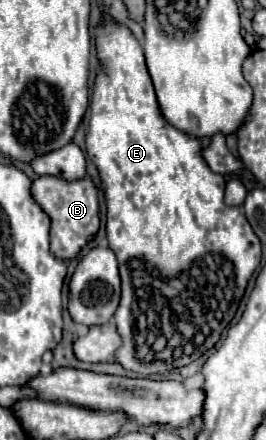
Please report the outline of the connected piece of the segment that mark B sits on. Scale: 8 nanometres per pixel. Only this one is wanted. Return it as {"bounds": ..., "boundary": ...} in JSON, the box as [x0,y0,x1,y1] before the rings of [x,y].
{"bounds":[32,175,100,261],"boundary":[[[46,175],[38,177],[32,183],[32,197],[36,203],[48,213],[52,221],[50,229],[50,251],[54,257],[68,261],[72,259],[88,241],[94,239],[94,235],[100,229],[100,205],[98,205],[98,187],[90,177],[66,181],[62,177]]]}

